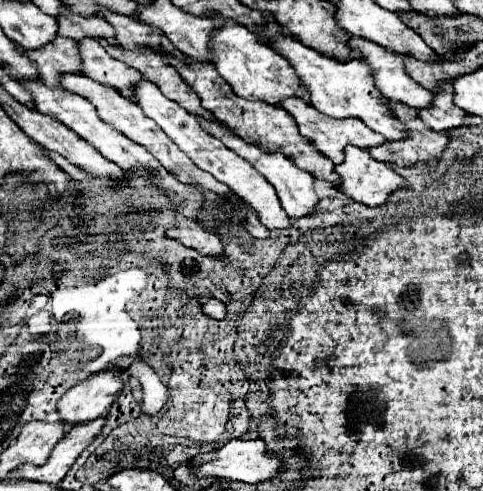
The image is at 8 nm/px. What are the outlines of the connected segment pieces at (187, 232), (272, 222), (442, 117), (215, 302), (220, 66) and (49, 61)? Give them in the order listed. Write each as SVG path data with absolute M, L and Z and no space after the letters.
M177 215L173 227L167 229L167 237L177 239L185 247L195 249L197 253L207 255L207 257L223 257L225 255L223 243L217 235L213 235L211 231L203 229L199 223L195 223L193 219L187 219L183 215Z
M143 81L143 87L139 87L139 105L145 111L145 115L151 117L177 143L177 147L181 147L181 151L185 151L189 155L189 159L199 169L211 173L217 181L229 185L247 205L251 205L257 211L259 221L267 229L291 227L291 221L279 203L279 197L275 195L275 189L267 183L267 179L263 175L259 175L243 157L231 153L217 137L209 135L193 115L187 115L187 111L183 111L177 103L171 103L171 99L167 99L153 83Z
M445 83L445 85L439 85L439 89L441 91L437 95L433 95L435 107L427 107L427 111L419 111L419 117L433 131L449 131L449 129L461 127L467 113L461 107L455 105L455 101L453 101L453 93L455 93L453 85Z
M193 295L197 301L199 301L199 305L201 305L201 311L207 315L207 317L211 317L211 319L225 319L225 315L227 315L227 309L225 309L225 305L219 301L219 299L211 299L209 295Z
M225 19L223 27L213 29L211 53L219 75L233 87L235 95L241 95L243 99L249 101L261 99L269 105L281 105L281 101L287 97L297 97L307 103L311 101L307 87L299 83L299 77L295 75L295 69L287 63L287 59L283 59L271 47L259 43L255 33L247 31L245 27L237 25L231 19Z
M57 37L55 43L41 47L39 51L23 51L23 53L27 53L27 57L39 67L43 83L51 89L63 89L59 79L65 73L83 75L79 45L71 39Z

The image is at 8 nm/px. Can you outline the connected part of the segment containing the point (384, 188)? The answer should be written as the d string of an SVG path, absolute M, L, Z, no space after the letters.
M347 147L345 161L343 161L343 165L335 167L335 171L343 179L343 183L339 185L339 191L345 193L347 197L351 197L353 201L363 203L363 205L369 205L369 207L379 207L379 205L387 203L387 199L389 199L391 193L395 193L399 189L407 189L407 181L399 173L395 173L389 165L385 165L381 161L375 161L367 153L367 149Z

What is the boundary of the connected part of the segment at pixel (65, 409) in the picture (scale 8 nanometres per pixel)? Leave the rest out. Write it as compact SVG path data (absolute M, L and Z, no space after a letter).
M111 367L107 371L101 371L97 375L91 375L89 379L77 383L75 387L71 387L57 403L57 413L61 417L63 423L67 423L69 427L75 427L79 423L87 423L91 419L97 419L97 417L105 417L109 407L113 405L113 401L121 395L121 389L123 389L125 381L119 377L119 369L117 367Z

